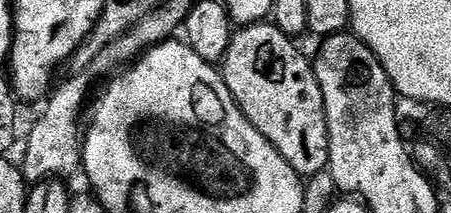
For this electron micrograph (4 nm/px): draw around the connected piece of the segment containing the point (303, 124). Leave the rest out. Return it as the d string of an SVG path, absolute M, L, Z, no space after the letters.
M272 23L246 25L232 34L224 60L220 62L219 72L245 118L273 144L275 151L279 151L287 163L291 163L296 173L308 179L329 168L329 132L323 91L317 82L310 58L305 58L297 50L297 44L294 38L279 31L279 27Z

